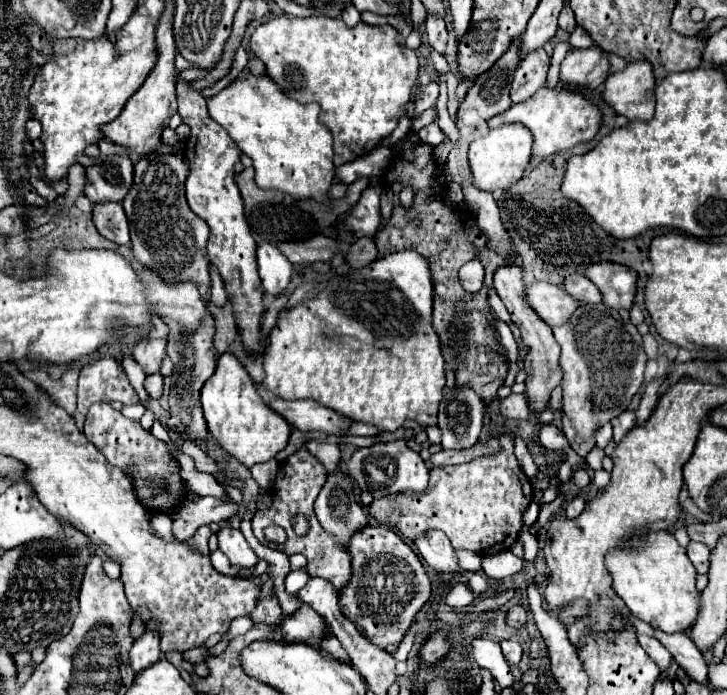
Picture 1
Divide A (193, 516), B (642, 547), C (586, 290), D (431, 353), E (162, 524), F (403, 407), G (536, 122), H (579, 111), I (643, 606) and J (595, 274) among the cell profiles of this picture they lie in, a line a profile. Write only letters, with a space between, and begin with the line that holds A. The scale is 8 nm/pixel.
A
B I
C
D F
E
G H
J

